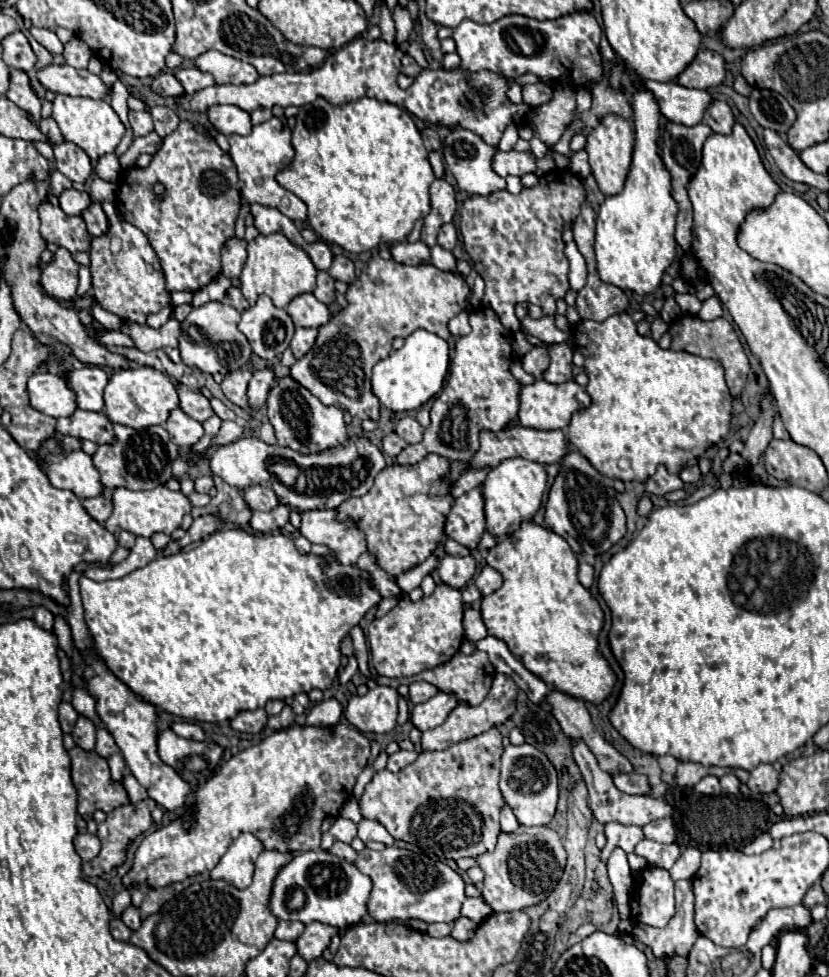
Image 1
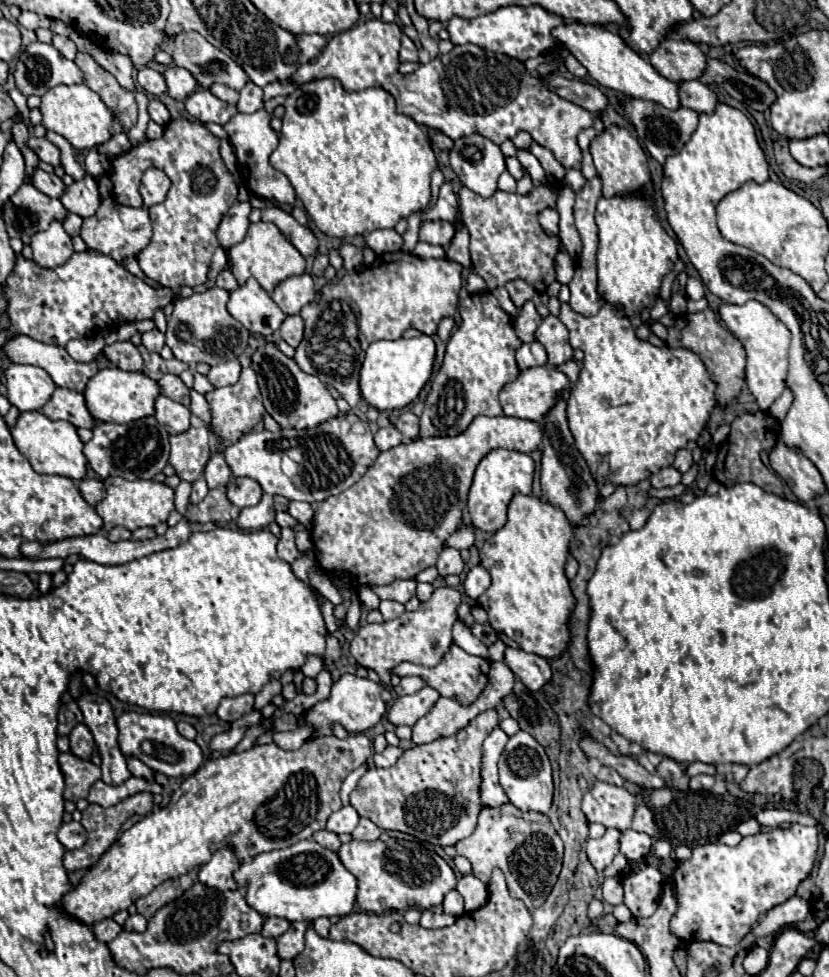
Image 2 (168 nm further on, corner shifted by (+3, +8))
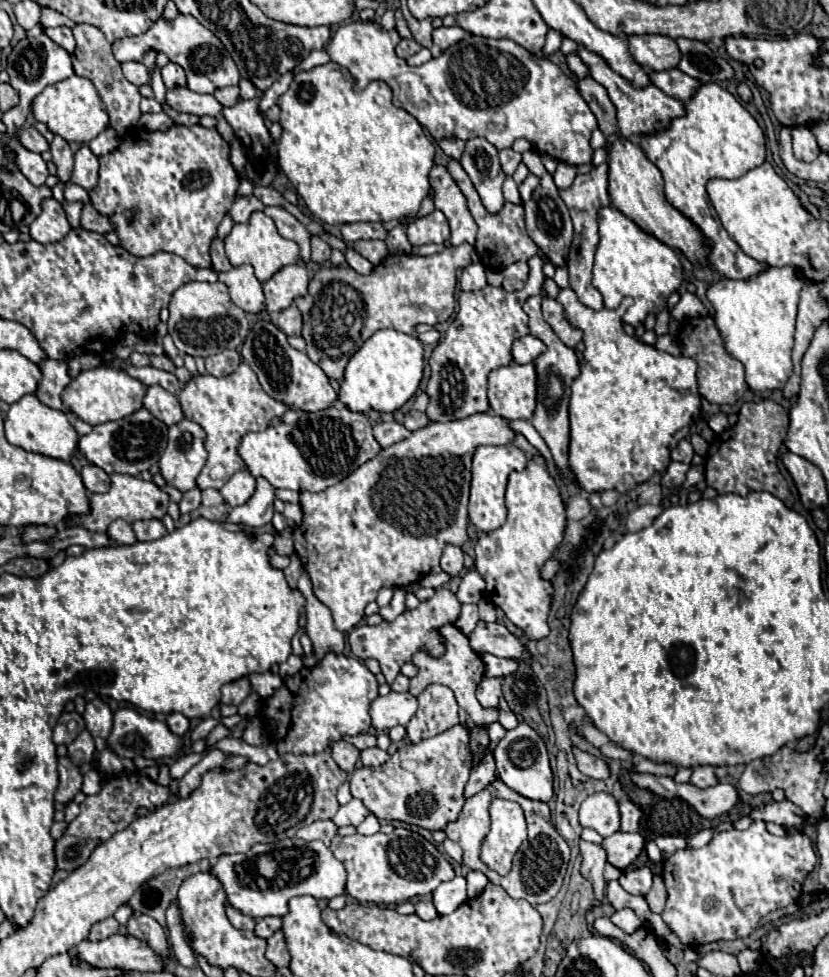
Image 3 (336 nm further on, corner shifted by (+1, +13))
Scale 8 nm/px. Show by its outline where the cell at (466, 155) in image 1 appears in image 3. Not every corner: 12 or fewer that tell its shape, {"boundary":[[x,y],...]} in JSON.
{"boundary":[[487,139],[465,143],[461,165],[487,211],[505,203],[499,151]]}

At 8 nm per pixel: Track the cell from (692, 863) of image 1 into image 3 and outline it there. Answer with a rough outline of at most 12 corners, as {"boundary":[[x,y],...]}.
{"boundary":[[657,837],[655,843],[663,853],[687,847],[683,837]]}

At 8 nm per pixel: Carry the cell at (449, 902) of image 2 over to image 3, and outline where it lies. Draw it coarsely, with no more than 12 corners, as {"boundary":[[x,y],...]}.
{"boundary":[[465,877],[441,883],[433,891],[439,915],[449,915],[467,901]]}

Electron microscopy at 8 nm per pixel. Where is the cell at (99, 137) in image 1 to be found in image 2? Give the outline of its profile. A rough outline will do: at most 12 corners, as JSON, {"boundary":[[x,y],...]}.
{"boundary":[[85,84],[47,90],[43,126],[75,150],[111,138],[113,116]]}

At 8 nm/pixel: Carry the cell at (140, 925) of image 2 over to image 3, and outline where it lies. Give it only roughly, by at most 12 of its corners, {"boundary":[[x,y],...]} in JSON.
{"boundary":[[149,915],[127,921],[129,935],[147,941],[159,955],[169,953],[167,935]]}

